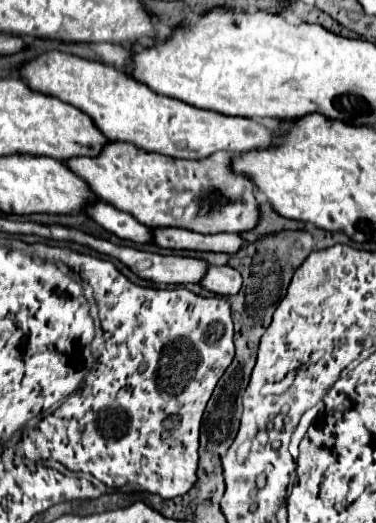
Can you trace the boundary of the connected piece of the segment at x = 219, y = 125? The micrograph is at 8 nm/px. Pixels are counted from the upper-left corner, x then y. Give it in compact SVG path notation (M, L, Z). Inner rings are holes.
M48 51L26 63L20 69L20 75L32 89L54 95L88 113L110 141L126 141L140 149L164 153L168 157L202 159L216 151L246 153L254 149L268 149L278 137L278 121L274 119L228 117L206 109L194 109L184 101L154 93L148 85L126 75L122 69L60 51Z

